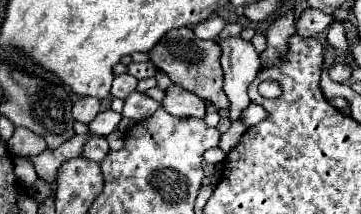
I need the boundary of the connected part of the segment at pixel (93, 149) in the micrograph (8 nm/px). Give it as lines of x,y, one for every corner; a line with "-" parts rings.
91,136
91,138
85,142
81,156
87,158
87,160
93,160
93,162
101,162
107,152
109,152
109,146
107,146
105,138
103,138
103,136

